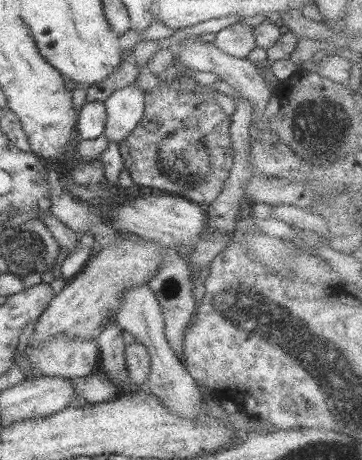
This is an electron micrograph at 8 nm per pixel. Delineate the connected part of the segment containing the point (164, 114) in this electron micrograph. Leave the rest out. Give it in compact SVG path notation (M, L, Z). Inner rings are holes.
M173 58L173 64L159 72L159 90L143 93L143 114L135 128L125 139L118 142L122 165L135 187L145 186L169 192L171 197L182 197L203 207L213 201L222 189L225 179L232 167L233 154L230 145L229 116L223 113L219 104L213 99L213 89L198 86L192 78L187 89L175 90L171 84L183 74L185 65Z

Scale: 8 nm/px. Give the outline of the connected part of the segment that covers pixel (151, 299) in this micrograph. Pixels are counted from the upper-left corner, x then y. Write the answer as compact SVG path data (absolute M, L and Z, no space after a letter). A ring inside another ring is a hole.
M147 283L141 286L131 286L125 290L121 304L114 314L117 326L125 332L129 332L135 338L135 343L142 344L149 354L149 375L145 384L138 388L144 395L145 393L158 401L158 404L171 413L174 413L181 419L199 417L202 410L203 399L200 394L200 388L192 381L186 368L175 357L175 353L170 349L168 342L165 340L163 332L163 314L161 306L153 292L149 290Z

